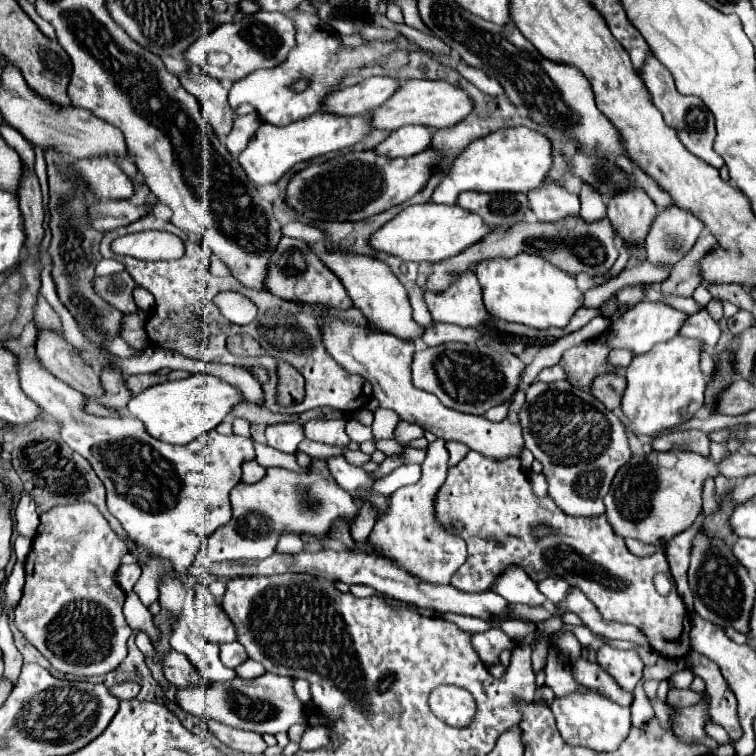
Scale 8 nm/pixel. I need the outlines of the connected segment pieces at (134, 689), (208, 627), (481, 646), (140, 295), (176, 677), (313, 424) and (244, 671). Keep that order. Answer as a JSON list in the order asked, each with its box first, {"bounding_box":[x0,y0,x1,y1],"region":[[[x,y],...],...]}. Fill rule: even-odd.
[{"bounding_box":[109,682,139,700],"region":[[[121,682],[121,684],[111,686],[109,692],[119,700],[129,700],[129,698],[135,698],[139,694],[139,686],[135,682]]]},{"bounding_box":[195,582,235,644],"region":[[[199,582],[195,586],[195,592],[197,592],[195,594],[195,606],[197,606],[195,630],[215,644],[235,640],[235,626],[223,612],[217,598],[213,598],[209,586],[205,582]]]},{"bounding_box":[471,628,515,666],"region":[[[491,628],[483,634],[475,634],[471,638],[471,646],[479,654],[483,664],[493,666],[493,664],[499,662],[499,654],[503,650],[513,650],[515,648],[515,642],[509,640],[509,636],[501,628]]]},{"bounding_box":[135,286,155,312],"region":[[[141,286],[135,290],[135,302],[139,304],[139,308],[143,312],[151,312],[153,306],[155,306],[155,298],[145,288],[141,288]]]},{"bounding_box":[163,650,203,688],"region":[[[169,650],[163,658],[163,674],[165,678],[177,686],[177,688],[185,688],[185,686],[195,686],[195,684],[203,684],[203,676],[199,676],[199,672],[195,672],[195,668],[191,668],[191,662],[187,660],[187,656],[183,656],[177,650]]]},{"bounding_box":[303,420,349,446],"region":[[[309,420],[303,426],[305,438],[323,442],[329,446],[347,446],[349,436],[345,434],[345,420]]]},{"bounding_box":[235,660,265,678],"region":[[[245,660],[243,664],[239,664],[237,668],[235,668],[235,672],[237,672],[237,676],[239,678],[255,678],[255,676],[261,676],[261,674],[265,674],[265,668],[259,664],[259,662],[255,662],[255,660]]]}]

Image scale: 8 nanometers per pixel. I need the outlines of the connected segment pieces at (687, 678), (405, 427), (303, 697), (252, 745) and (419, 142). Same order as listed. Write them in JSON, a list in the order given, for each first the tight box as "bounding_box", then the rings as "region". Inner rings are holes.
[{"bounding_box":[669,670,691,688],"region":[[[687,670],[673,672],[669,676],[669,682],[671,682],[673,688],[689,688],[689,684],[691,684],[691,672],[687,672]]]},{"bounding_box":[395,422,423,444],"region":[[[399,422],[397,430],[395,430],[395,438],[399,444],[409,444],[415,438],[423,438],[423,428],[419,428],[417,424],[407,424],[407,422]]]},{"bounding_box":[293,679,309,704],"region":[[[296,679],[293,688],[298,699],[303,704],[309,704],[309,683],[306,680]]]},{"bounding_box":[203,718,265,754],"region":[[[205,718],[203,724],[211,734],[215,734],[223,744],[227,744],[233,750],[239,750],[243,754],[261,754],[265,750],[263,738],[255,732],[247,732],[247,730],[241,730],[235,726],[231,728],[231,726],[215,722],[211,718]]]},{"bounding_box":[375,126,431,156],"region":[[[403,126],[389,134],[385,142],[381,142],[375,152],[381,156],[413,156],[423,152],[431,144],[431,128],[427,126]]]}]

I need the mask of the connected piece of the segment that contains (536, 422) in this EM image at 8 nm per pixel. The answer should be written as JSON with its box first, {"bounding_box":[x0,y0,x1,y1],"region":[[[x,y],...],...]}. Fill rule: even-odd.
{"bounding_box":[519,382,631,516],"region":[[[533,382],[527,402],[519,410],[525,446],[543,464],[549,496],[571,516],[597,516],[605,512],[603,498],[617,470],[631,458],[623,424],[591,392],[559,382]]]}

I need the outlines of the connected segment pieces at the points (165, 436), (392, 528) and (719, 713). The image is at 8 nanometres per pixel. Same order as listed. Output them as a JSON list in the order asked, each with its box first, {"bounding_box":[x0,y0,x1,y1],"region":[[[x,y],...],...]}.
[{"bounding_box":[127,374,243,444],"region":[[[191,374],[183,380],[163,382],[143,390],[141,394],[131,398],[127,410],[145,424],[147,432],[153,438],[167,444],[189,444],[205,432],[217,428],[223,418],[243,400],[243,394],[219,376]]]},{"bounding_box":[369,440,467,584],"region":[[[435,440],[429,444],[419,482],[403,486],[391,494],[387,512],[381,516],[381,520],[377,520],[369,536],[369,542],[381,552],[381,556],[391,556],[391,560],[399,560],[403,568],[415,572],[415,576],[423,576],[423,580],[437,584],[447,584],[451,580],[451,574],[467,558],[465,540],[449,532],[435,516],[437,492],[447,478],[447,460],[449,452],[445,448],[445,440]]]},{"bounding_box":[685,652,743,740],"region":[[[691,652],[685,660],[695,660],[695,676],[701,676],[707,686],[707,694],[711,696],[709,704],[709,716],[713,722],[721,724],[731,740],[739,740],[743,736],[743,728],[737,718],[737,698],[731,692],[729,684],[723,680],[719,666],[711,660],[705,660],[705,656],[699,656]]]}]

